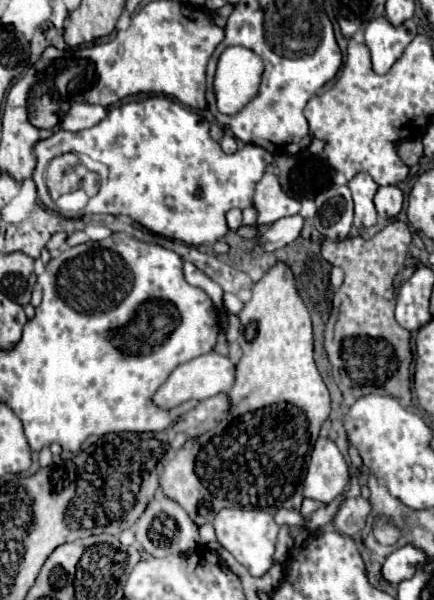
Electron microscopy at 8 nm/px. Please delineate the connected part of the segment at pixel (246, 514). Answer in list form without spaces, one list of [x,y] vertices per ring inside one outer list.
[[[222,509],[216,519],[214,519],[214,529],[216,529],[216,539],[218,543],[234,555],[238,563],[242,563],[254,577],[264,575],[272,565],[272,555],[276,547],[276,535],[278,535],[278,525],[270,513],[256,511],[256,509]]]

